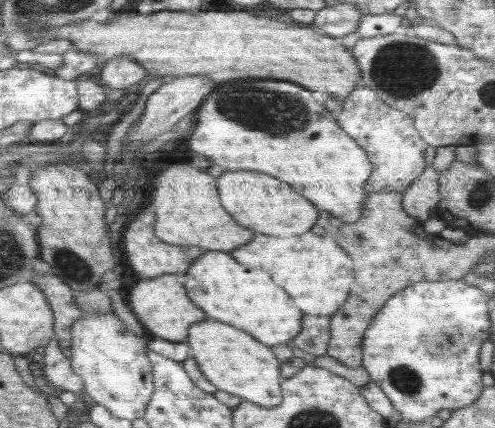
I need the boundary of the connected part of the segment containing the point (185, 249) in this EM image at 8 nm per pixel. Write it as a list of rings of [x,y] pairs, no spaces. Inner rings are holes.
[[[144,209],[133,216],[134,220],[128,224],[128,228],[124,232],[124,250],[126,250],[134,272],[143,278],[156,278],[162,276],[162,274],[184,275],[192,261],[204,254],[205,250],[196,246],[174,246],[161,242],[154,235],[153,226],[155,225],[156,215],[151,211]]]

